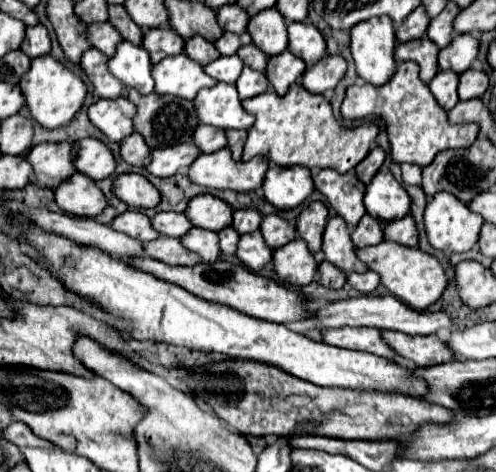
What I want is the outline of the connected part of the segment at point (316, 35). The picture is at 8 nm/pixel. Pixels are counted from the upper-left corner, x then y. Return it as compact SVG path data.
M308 21L288 23L288 51L312 67L324 57L326 41L322 33Z

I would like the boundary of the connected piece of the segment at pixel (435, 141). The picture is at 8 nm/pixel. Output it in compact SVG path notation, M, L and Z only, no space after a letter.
M406 61L396 65L392 79L380 87L362 83L350 85L346 89L340 113L346 121L358 121L366 117L374 117L384 123L388 143L390 143L390 157L396 163L412 163L418 167L430 165L436 153L444 149L462 149L474 143L478 135L478 125L450 125L446 111L434 101L428 85L418 77L418 65L414 61Z

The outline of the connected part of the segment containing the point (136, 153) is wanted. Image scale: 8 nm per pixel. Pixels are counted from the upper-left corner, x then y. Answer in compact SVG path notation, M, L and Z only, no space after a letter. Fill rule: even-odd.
M132 133L120 141L120 155L128 165L144 167L150 163L150 149L146 147L140 133Z

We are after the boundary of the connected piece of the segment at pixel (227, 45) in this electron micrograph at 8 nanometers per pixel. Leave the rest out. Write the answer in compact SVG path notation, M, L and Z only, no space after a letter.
M224 33L216 43L216 49L220 51L220 55L234 55L238 49L240 49L240 37L236 33Z

